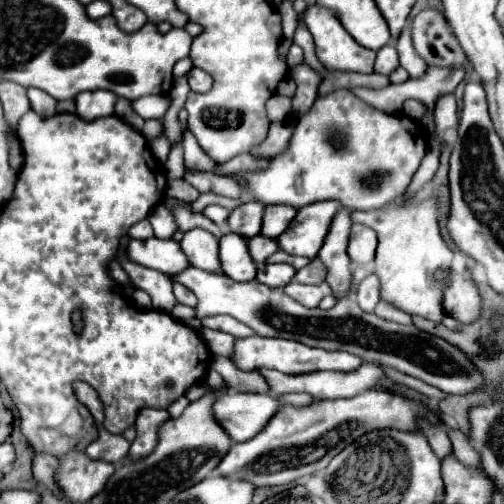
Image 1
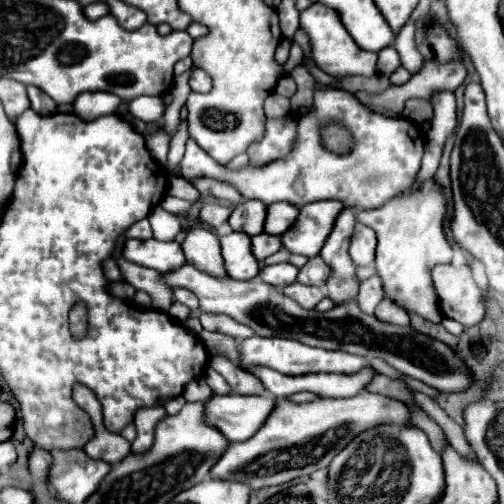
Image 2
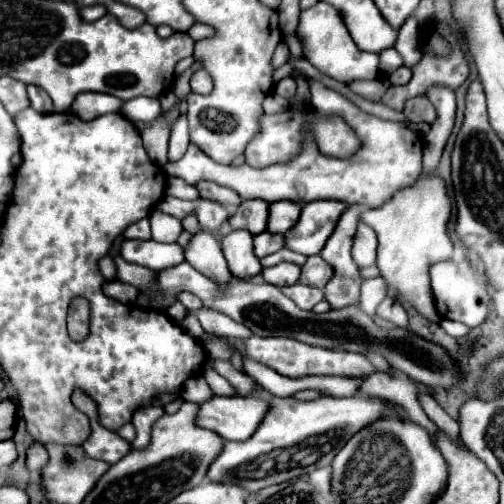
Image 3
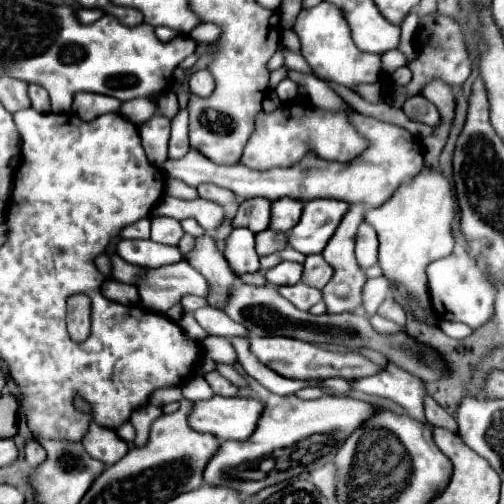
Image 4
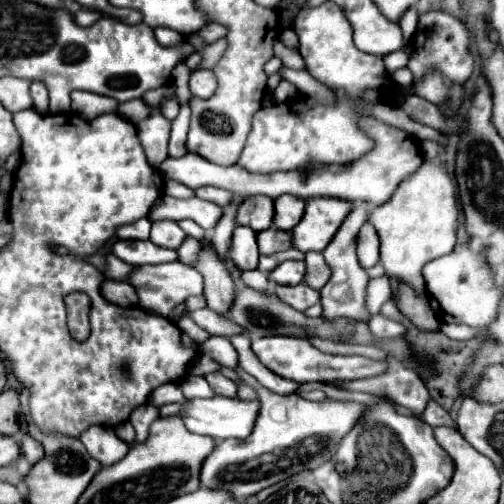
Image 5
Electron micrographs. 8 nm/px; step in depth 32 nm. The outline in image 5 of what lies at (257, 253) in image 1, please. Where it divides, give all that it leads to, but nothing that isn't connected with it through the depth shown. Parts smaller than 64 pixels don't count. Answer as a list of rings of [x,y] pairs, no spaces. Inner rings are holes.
[[[268,228],[264,232],[258,232],[258,252],[260,254],[272,254],[272,252],[280,252],[284,248],[290,248],[290,236],[288,232],[280,232],[274,228]]]

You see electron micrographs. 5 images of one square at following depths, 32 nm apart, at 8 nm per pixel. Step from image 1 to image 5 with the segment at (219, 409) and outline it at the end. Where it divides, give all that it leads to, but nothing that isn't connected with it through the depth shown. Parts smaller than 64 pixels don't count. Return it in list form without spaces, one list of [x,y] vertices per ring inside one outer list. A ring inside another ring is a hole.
[[[214,396],[208,400],[188,400],[186,406],[182,404],[166,404],[160,408],[162,416],[172,416],[172,414],[182,414],[184,424],[190,432],[196,434],[208,434],[212,438],[238,438],[244,440],[250,436],[254,422],[260,412],[260,402],[258,400],[240,400],[240,398],[224,398],[224,396]]]

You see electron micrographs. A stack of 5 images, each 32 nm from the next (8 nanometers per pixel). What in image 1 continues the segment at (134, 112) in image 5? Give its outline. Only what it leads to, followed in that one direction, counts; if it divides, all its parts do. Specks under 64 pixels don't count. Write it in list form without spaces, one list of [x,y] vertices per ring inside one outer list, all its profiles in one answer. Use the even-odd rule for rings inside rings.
[[[144,96],[140,100],[134,100],[132,108],[144,120],[150,120],[150,118],[158,118],[158,112],[168,112],[170,104],[172,104],[170,96]]]

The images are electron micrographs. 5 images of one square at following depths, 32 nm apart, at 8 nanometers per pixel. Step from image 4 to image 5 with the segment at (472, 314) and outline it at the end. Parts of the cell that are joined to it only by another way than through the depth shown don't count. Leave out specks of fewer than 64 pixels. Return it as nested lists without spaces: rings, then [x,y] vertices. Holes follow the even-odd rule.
[[[462,246],[462,250],[458,252],[428,262],[424,266],[424,278],[432,310],[434,310],[434,298],[450,306],[450,312],[436,312],[436,318],[440,322],[460,322],[472,328],[484,328],[496,320],[500,288],[494,284],[494,274],[492,270],[488,270],[488,264],[468,246]]]

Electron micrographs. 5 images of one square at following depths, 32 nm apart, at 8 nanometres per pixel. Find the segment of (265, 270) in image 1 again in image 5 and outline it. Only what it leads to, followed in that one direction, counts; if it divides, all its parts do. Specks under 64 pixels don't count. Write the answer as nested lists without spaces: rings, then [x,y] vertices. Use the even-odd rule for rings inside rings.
[[[282,262],[280,266],[276,266],[272,272],[268,272],[268,280],[272,284],[298,284],[302,282],[304,276],[304,262]]]

